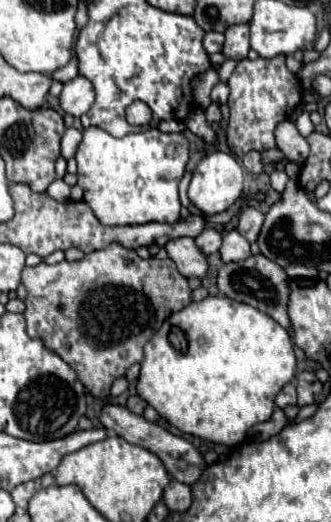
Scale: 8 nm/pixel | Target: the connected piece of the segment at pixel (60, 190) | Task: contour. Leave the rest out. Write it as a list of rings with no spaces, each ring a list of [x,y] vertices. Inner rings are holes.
[[[54,180],[48,188],[48,194],[58,202],[66,202],[70,198],[70,186],[66,186],[64,180]]]

